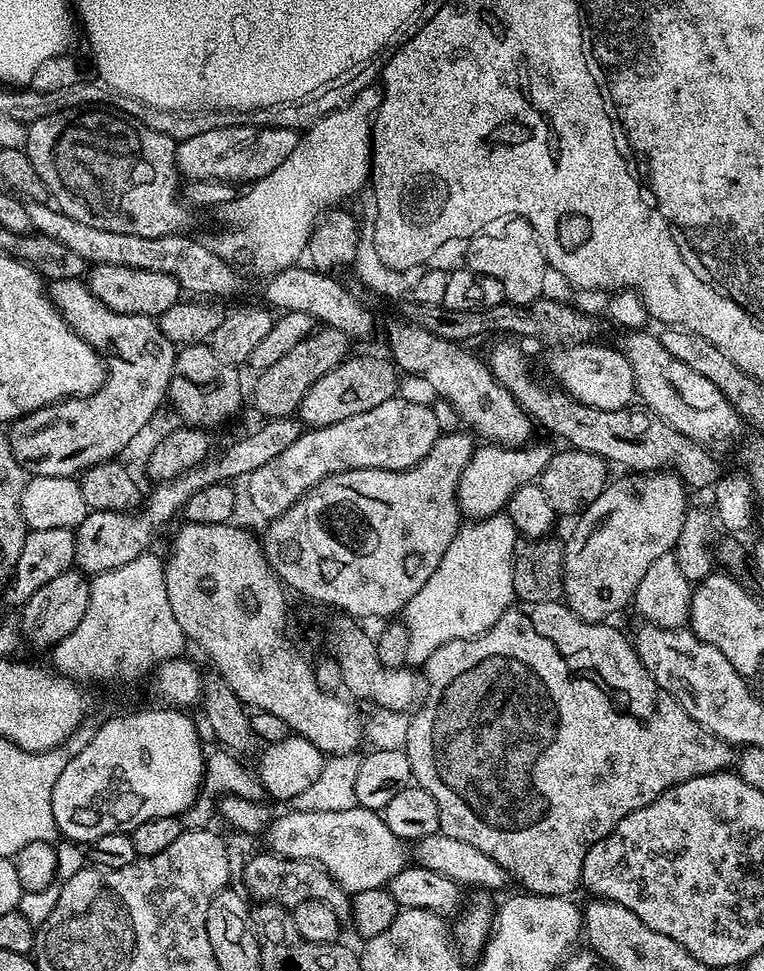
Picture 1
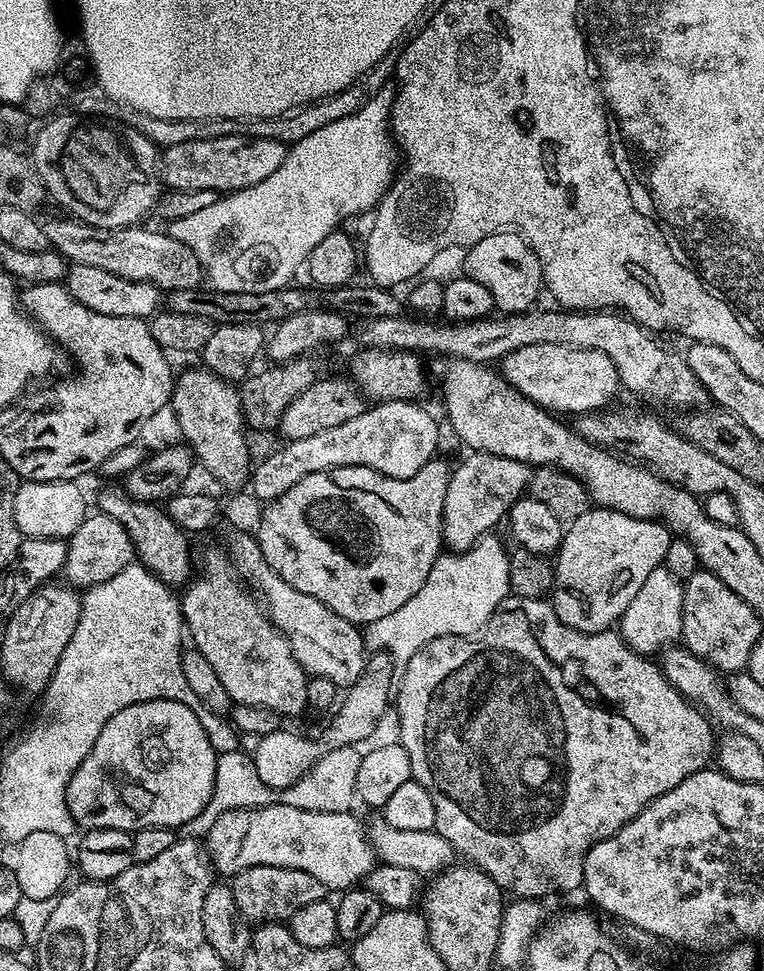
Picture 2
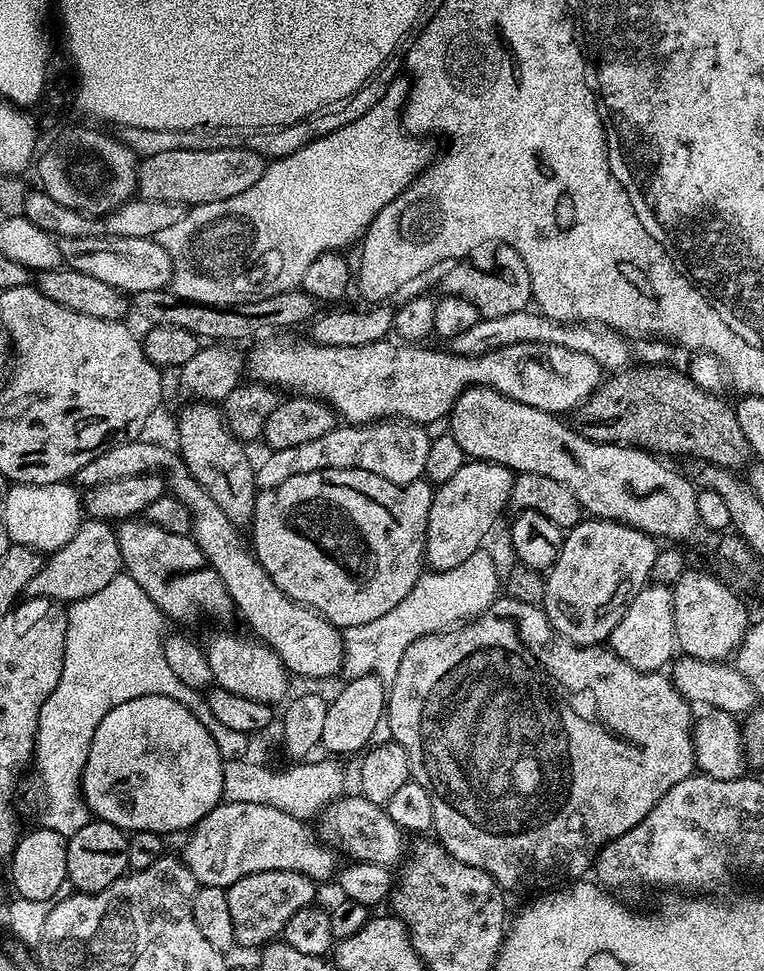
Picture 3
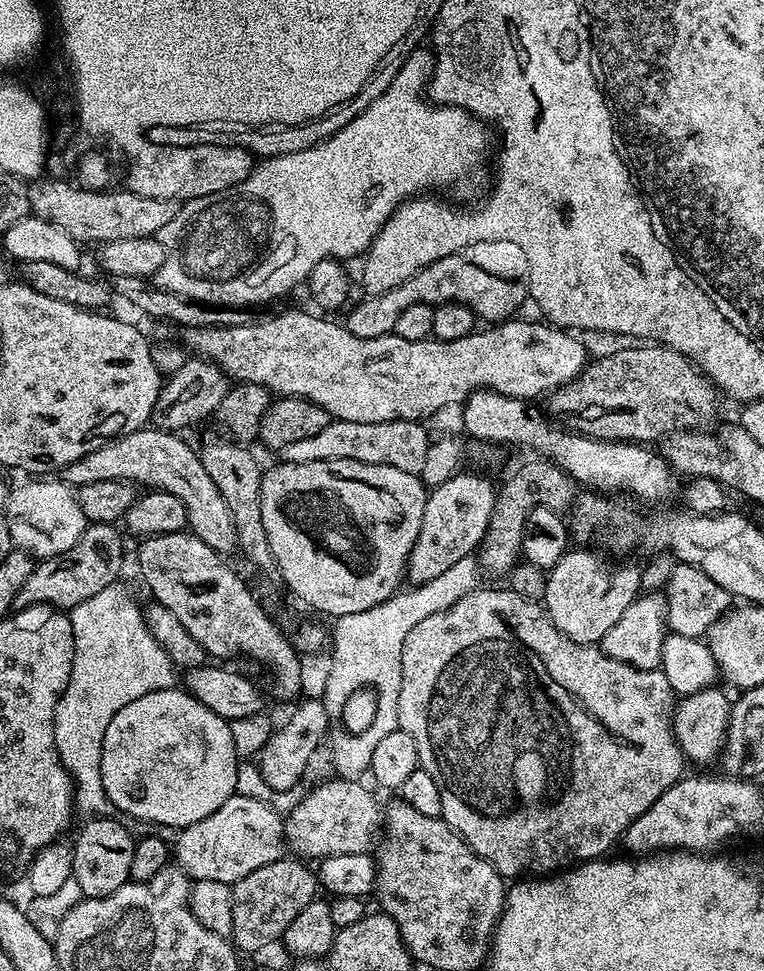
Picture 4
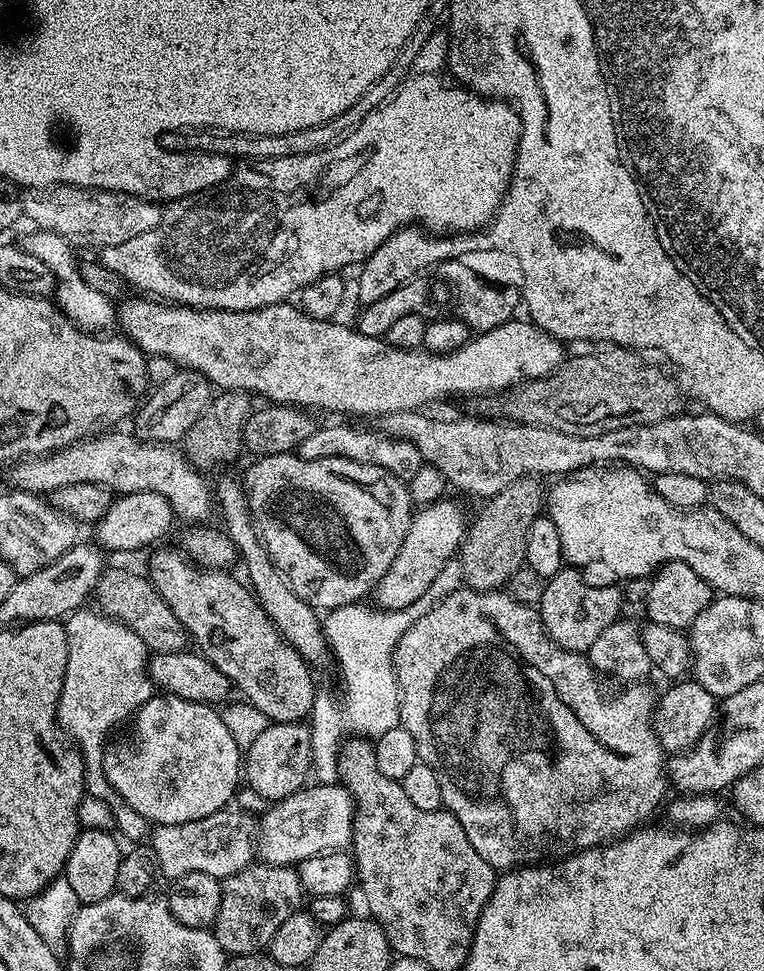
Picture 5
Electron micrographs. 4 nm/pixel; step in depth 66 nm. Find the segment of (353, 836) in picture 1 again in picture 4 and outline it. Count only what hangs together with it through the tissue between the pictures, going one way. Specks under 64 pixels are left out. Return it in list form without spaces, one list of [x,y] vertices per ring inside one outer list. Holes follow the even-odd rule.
[[[232,795],[224,802],[210,818],[202,818],[202,822],[194,822],[190,826],[179,829],[180,836],[174,840],[174,860],[184,875],[193,881],[209,880],[210,882],[222,882],[229,886],[237,884],[246,874],[254,874],[262,866],[281,859],[286,852],[284,838],[284,822],[281,813],[276,813],[271,808],[268,800]]]

